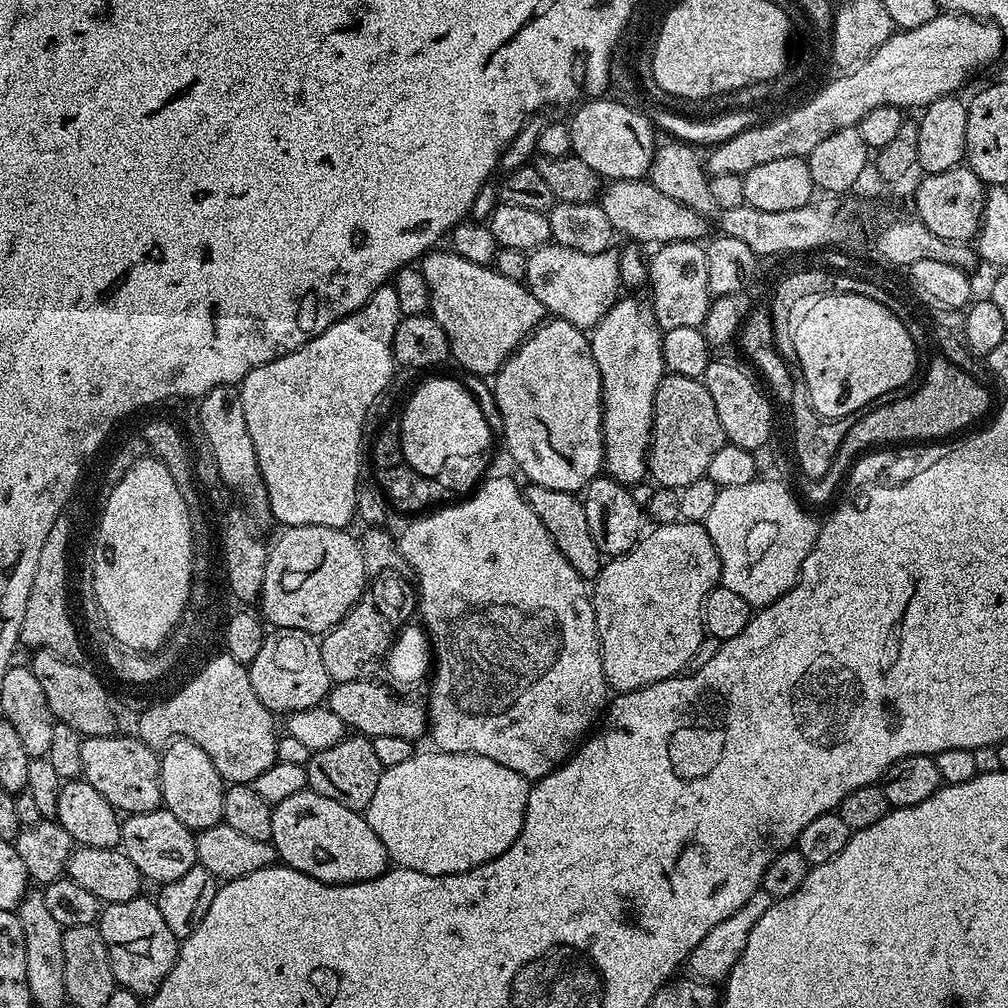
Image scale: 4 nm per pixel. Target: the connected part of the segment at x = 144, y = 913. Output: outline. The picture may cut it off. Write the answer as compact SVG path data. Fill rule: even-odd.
M141 894L130 902L104 904L98 921L100 936L104 939L102 948L108 953L111 979L141 998L153 996L158 986L162 986L178 951L178 938L170 934L170 926L162 919L162 910L158 910L155 899L148 897L147 900L146 896Z

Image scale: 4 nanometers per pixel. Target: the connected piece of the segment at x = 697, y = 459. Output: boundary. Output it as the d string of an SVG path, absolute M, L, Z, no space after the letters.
M665 375L654 398L647 475L662 488L679 490L690 486L690 482L698 482L698 478L707 476L710 461L725 442L718 410L714 410L714 398L710 398L710 390L706 390L703 379Z

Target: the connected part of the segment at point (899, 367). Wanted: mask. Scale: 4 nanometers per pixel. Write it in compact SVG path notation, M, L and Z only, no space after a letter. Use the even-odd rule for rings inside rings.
M858 293L819 295L795 320L790 338L798 354L799 375L810 390L812 408L825 420L859 413L900 390L895 388L913 383L918 344L884 304Z

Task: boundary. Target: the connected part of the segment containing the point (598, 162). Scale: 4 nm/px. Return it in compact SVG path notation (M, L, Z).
M592 98L580 106L570 119L572 152L605 181L645 179L658 147L653 121L643 111L627 109L613 98Z

